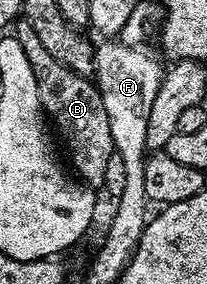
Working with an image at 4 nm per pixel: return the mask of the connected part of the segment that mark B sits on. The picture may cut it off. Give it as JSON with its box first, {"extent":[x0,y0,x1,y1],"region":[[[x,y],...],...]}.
{"extent":[16,19,114,189],"region":[[[19,19],[16,24],[16,35],[20,46],[24,46],[24,55],[32,65],[32,74],[36,74],[36,90],[40,90],[42,110],[49,123],[58,127],[66,148],[70,151],[69,163],[74,163],[73,171],[91,189],[102,188],[104,173],[108,170],[108,158],[112,158],[114,143],[112,142],[112,126],[108,126],[108,110],[104,110],[104,102],[98,93],[98,85],[93,79],[68,70],[40,42],[36,30],[28,26],[28,22]]]}

